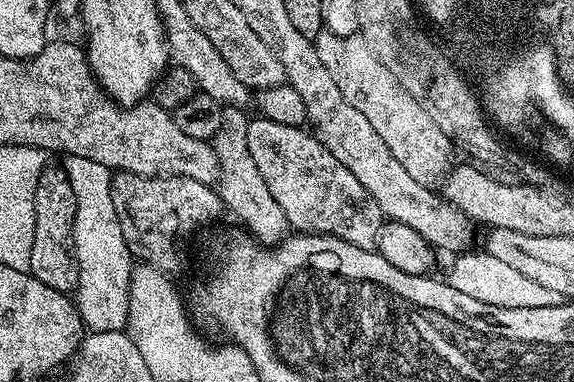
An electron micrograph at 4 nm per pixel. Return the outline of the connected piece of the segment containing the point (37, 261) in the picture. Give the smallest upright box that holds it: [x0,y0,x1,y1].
[30,166,80,293]

